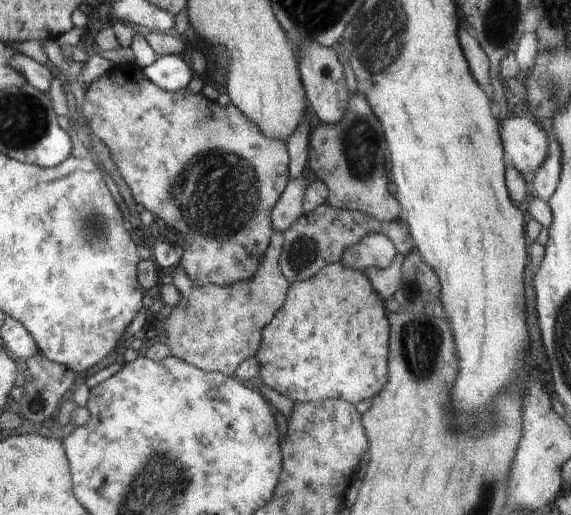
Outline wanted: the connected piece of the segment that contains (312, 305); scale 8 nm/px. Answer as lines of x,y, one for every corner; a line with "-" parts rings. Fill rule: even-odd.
331,263
311,279
290,285
285,305
279,309
279,317
275,315
273,321
263,328
263,339
255,355
259,363
258,379
295,402
339,397
357,404
381,393
387,383
389,321
383,299
375,293
365,273

